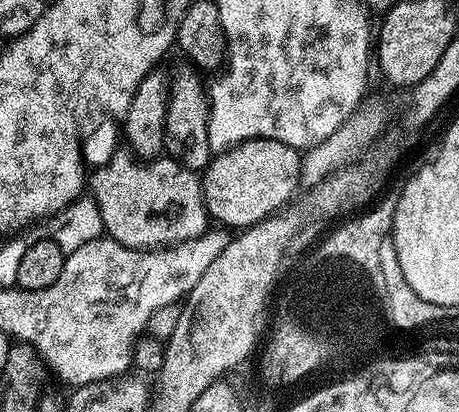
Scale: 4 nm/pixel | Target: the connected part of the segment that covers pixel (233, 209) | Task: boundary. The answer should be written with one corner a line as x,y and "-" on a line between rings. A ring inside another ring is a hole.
265,137
244,141
241,145
233,147
233,149
215,154
207,162
206,168
203,170
205,173
202,173
200,182
200,196
204,198
204,206
209,218
213,222
222,221
224,224
229,225
229,227
226,226
229,230
239,231
248,228
249,225
258,223
262,219
271,217
273,213
279,213
293,200
292,195
295,193
296,187
301,186
301,160
301,150

